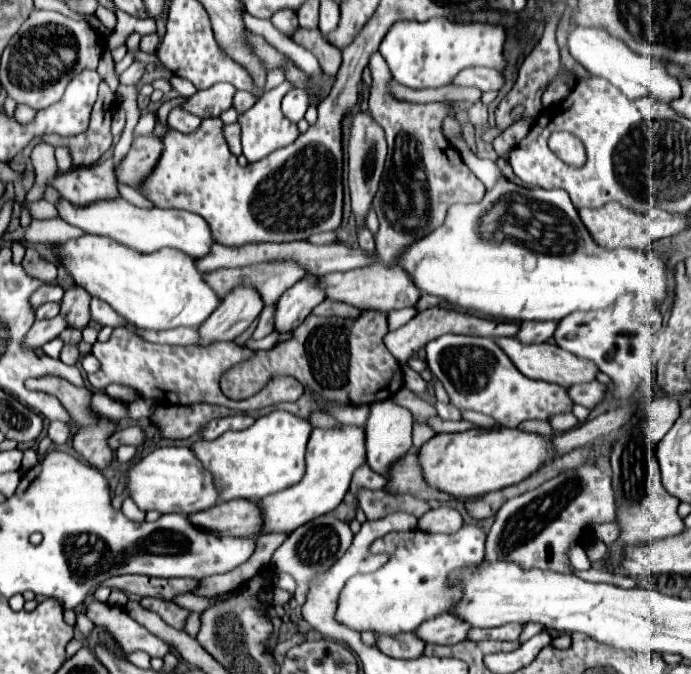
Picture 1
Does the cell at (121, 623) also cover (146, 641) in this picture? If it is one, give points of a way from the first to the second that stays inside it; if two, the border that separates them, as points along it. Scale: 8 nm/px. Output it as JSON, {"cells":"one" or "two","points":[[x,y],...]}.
{"cells":"one","points":[[131,638]]}

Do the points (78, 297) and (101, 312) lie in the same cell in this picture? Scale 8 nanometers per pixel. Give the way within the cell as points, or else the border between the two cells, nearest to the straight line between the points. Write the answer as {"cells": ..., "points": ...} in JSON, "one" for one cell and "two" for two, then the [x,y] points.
{"cells":"two","points":[[93,297],[89,305],[90,318],[95,323],[98,323],[101,327]]}

